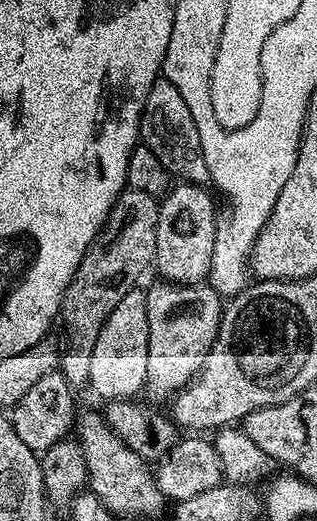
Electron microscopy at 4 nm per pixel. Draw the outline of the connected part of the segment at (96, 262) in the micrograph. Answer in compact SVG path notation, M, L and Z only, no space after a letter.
M129 188L123 189L122 195L114 202L114 207L110 209L110 215L106 217L106 222L98 235L94 237L94 242L86 249L68 288L62 297L62 308L60 311L60 326L66 333L66 346L60 350L60 373L68 380L71 388L85 387L90 381L92 372L92 352L96 348L96 340L116 304L128 296L128 292L139 285L142 273L146 269L151 269L154 253L156 252L156 224L158 223L159 199L148 192L136 192Z

